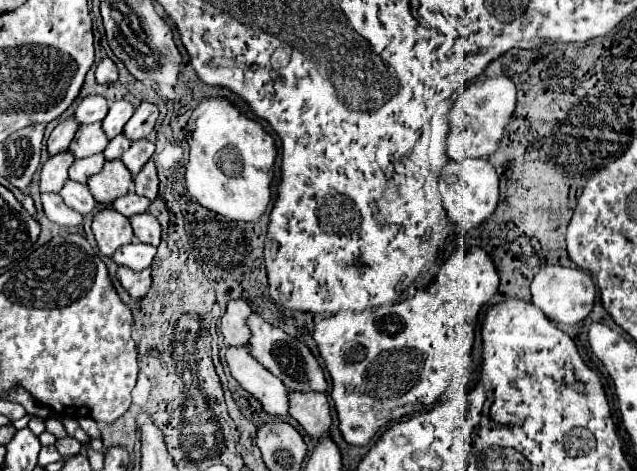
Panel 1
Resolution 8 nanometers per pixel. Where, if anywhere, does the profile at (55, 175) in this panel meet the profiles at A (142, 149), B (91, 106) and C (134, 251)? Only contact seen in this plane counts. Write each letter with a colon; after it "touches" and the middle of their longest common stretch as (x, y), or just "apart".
A: apart
B: apart
C: apart

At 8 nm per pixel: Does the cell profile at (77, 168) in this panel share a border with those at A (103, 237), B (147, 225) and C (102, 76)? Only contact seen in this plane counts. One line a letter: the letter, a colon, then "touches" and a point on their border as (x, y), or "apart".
A: apart
B: apart
C: apart

